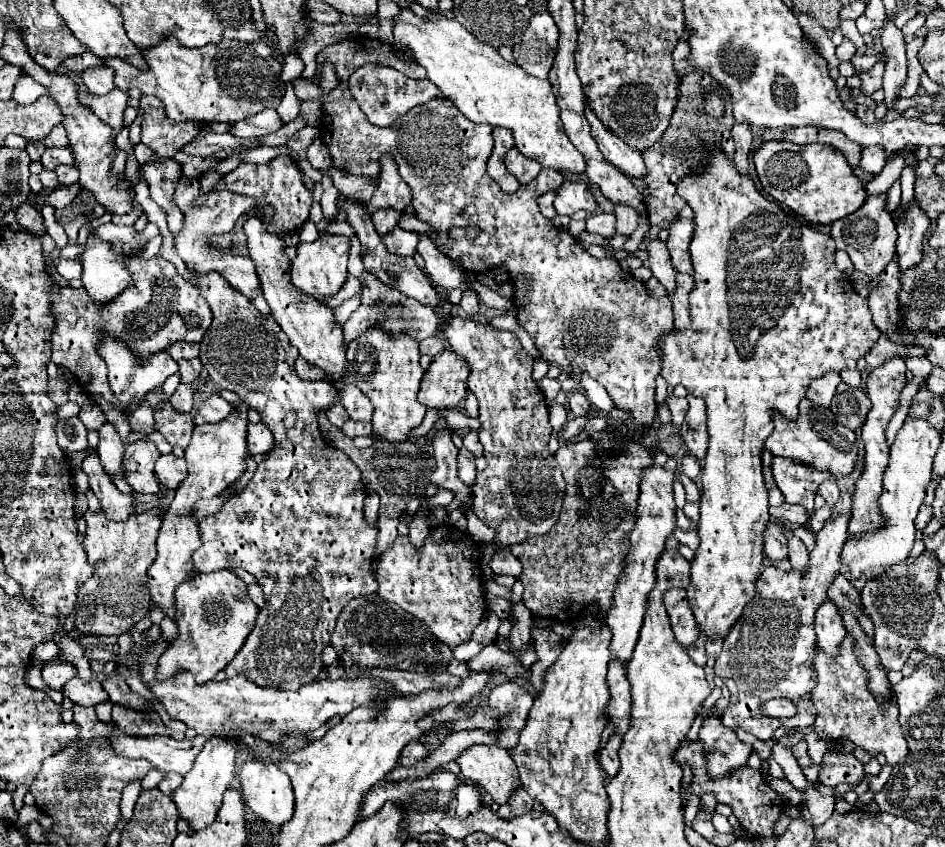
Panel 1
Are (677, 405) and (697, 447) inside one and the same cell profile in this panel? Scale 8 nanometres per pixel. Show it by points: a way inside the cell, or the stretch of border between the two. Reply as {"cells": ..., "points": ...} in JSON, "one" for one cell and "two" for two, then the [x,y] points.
{"cells":"two","points":[[680,428],[683,424],[683,421],[685,420],[685,415],[689,410],[689,404],[686,397]]}

